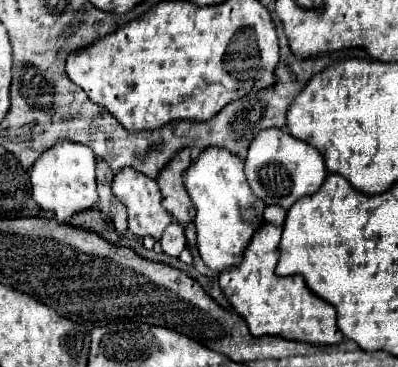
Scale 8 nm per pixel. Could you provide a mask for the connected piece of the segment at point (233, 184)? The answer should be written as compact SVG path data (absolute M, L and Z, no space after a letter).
M207 148L187 168L183 180L197 208L195 216L197 250L203 262L215 272L239 266L253 234L265 222L263 220L265 202L251 192L243 172L243 160L225 148Z

